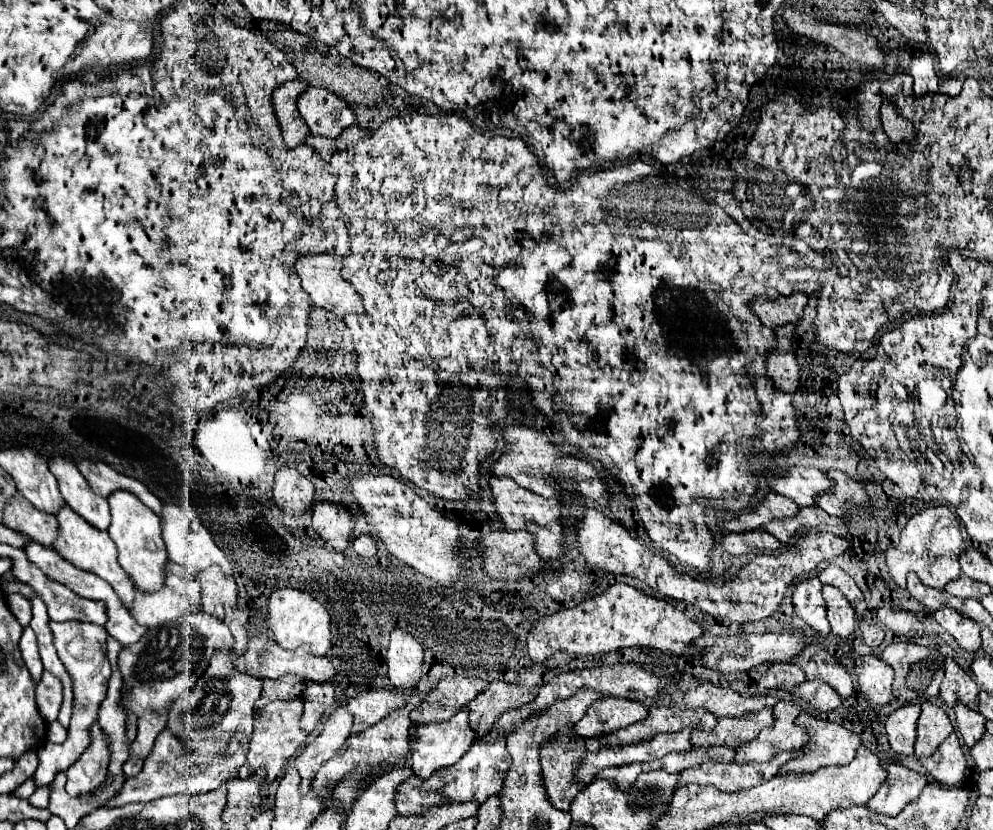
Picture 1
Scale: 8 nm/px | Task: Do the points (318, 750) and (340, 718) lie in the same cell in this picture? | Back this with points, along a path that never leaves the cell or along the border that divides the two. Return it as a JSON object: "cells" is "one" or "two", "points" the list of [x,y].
{"cells":"one","points":[[331,734]]}

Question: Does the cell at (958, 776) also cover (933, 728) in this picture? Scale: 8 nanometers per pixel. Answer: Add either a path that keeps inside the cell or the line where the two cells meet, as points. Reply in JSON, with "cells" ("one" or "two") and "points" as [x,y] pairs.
{"cells":"two","points":[[920,759],[934,754],[938,746],[950,734],[954,733]]}

